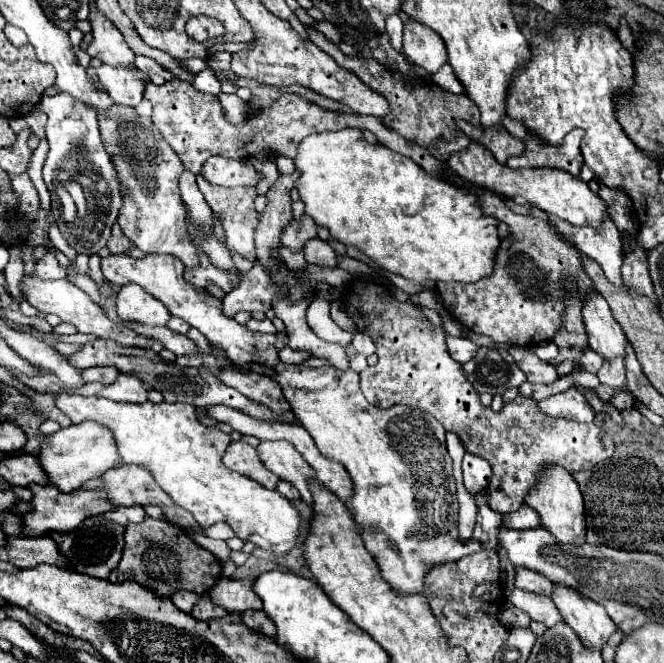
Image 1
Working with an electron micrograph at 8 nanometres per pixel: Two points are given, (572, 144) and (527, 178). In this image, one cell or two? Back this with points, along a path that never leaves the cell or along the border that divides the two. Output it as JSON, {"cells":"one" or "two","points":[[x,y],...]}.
{"cells":"two","points":[[507,164],[507,167],[511,169],[524,169],[527,167],[561,169],[561,171],[570,173],[573,177],[580,177]]}

